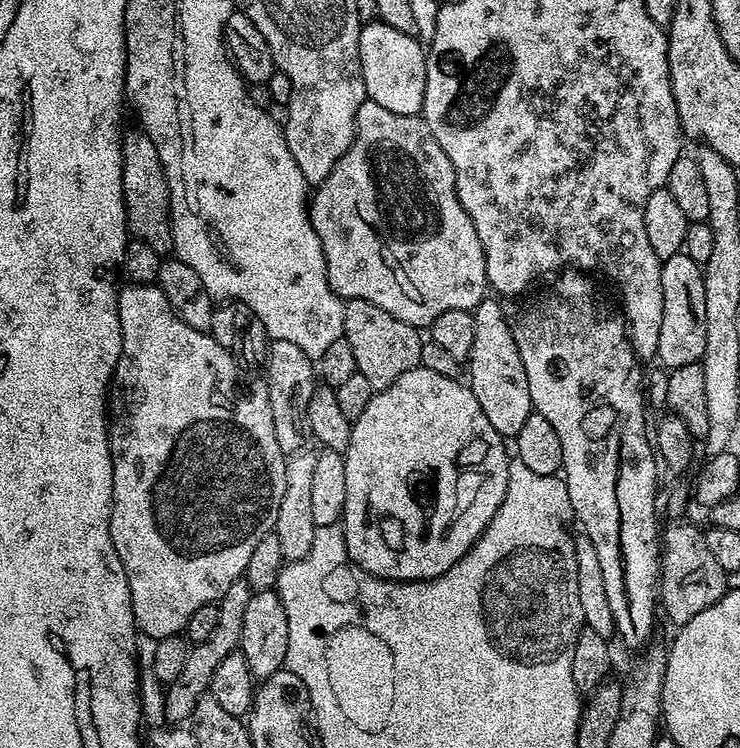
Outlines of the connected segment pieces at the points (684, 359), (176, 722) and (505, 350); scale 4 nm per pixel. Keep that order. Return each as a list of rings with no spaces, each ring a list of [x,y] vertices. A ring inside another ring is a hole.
[[[681,250],[660,265],[662,270],[662,331],[658,333],[657,361],[665,364],[665,369],[671,370],[678,366],[700,364],[706,350],[706,286],[704,285],[704,269]]]
[[[241,578],[235,580],[230,585],[230,590],[222,594],[222,598],[216,604],[218,610],[218,623],[214,625],[214,630],[210,630],[207,638],[195,641],[189,647],[186,654],[186,667],[184,667],[178,678],[170,682],[164,689],[164,716],[172,726],[180,726],[191,721],[194,714],[194,706],[198,706],[198,698],[209,695],[214,678],[214,670],[218,670],[218,665],[232,652],[237,651],[242,638],[242,618],[246,611],[246,606],[252,597],[253,588],[247,580]]]
[[[486,298],[472,312],[474,318],[474,346],[466,361],[466,383],[471,388],[482,414],[486,414],[490,426],[505,438],[515,438],[518,430],[532,413],[530,382],[526,382],[526,366],[522,366],[522,354],[514,342],[513,325],[499,304],[499,299]]]

